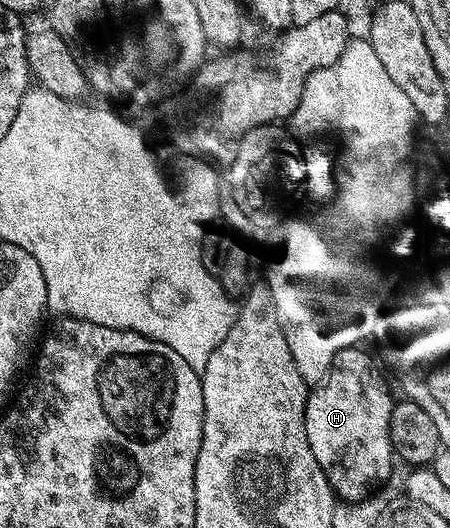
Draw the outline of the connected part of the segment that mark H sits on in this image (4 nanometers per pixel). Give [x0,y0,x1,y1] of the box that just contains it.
[303,346,393,503]

